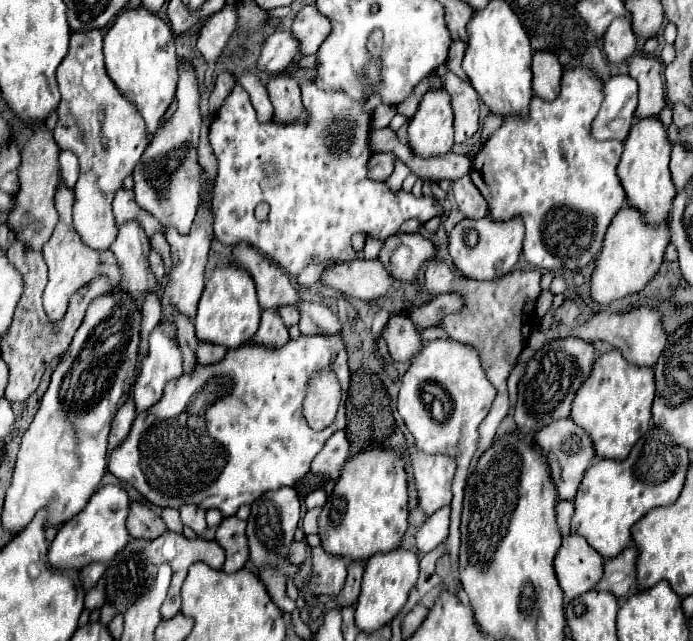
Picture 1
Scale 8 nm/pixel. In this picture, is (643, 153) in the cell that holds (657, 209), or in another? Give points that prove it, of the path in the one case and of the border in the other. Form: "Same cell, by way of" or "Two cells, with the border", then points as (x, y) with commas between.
Same cell, by way of (655, 209)

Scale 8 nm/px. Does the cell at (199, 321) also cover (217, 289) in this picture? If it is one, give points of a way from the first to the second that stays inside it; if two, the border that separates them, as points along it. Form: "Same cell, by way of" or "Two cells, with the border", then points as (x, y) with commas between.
Same cell, by way of (206, 312)

